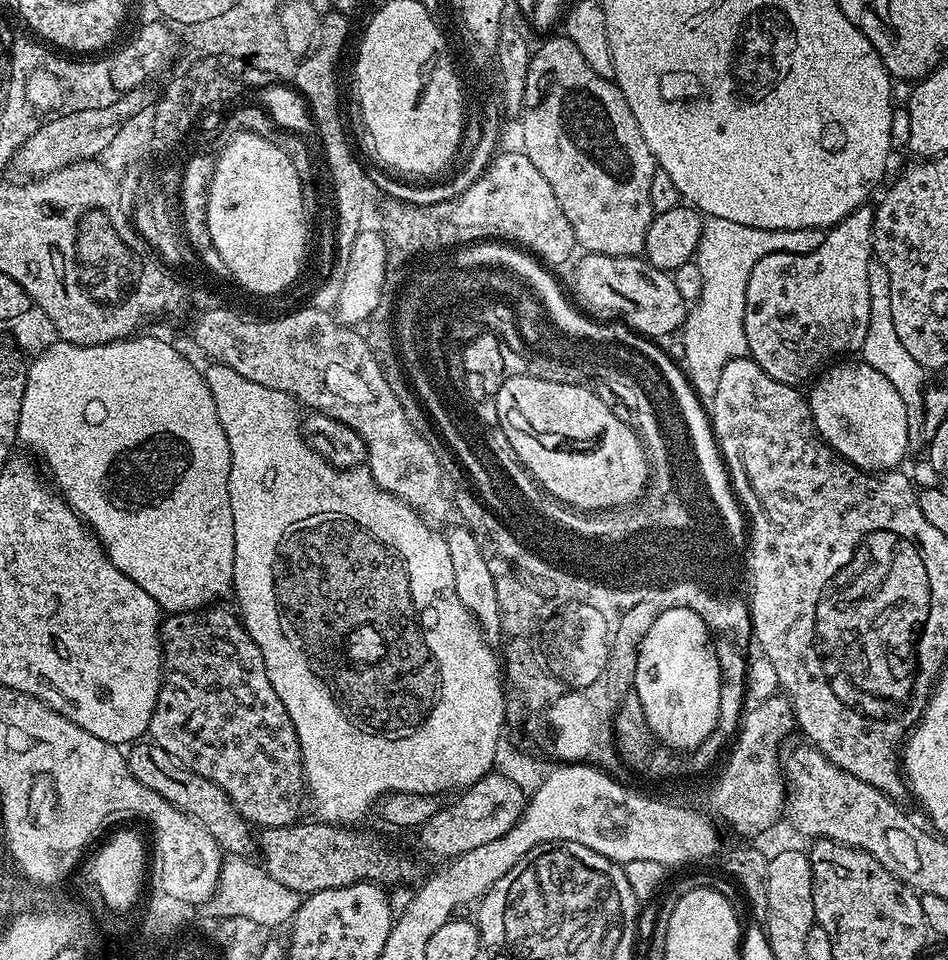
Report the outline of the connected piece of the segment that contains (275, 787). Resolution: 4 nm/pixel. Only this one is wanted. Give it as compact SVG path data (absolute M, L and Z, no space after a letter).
M205 606L163 617L160 626L160 646L164 649L162 679L147 735L177 763L220 786L249 825L260 830L285 828L301 819L300 807L306 804L298 734L282 698L270 686L262 650L250 638L239 615L231 607L220 607Z

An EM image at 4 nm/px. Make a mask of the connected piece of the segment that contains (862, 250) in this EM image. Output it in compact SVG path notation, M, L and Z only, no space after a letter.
M858 207L842 222L827 229L824 241L814 250L806 254L766 254L766 258L762 258L762 262L750 270L750 278L746 282L744 315L748 356L762 366L770 378L793 386L807 385L829 362L843 357L840 356L843 352L859 353L862 342L866 342L868 328L874 322L872 288L868 285L868 263L874 260L873 215L871 207Z

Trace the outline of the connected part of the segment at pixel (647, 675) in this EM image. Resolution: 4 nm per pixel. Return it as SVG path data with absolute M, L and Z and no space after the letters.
M693 608L666 609L647 625L636 656L636 687L644 724L661 745L691 750L716 729L719 712L720 659L710 639L708 622Z

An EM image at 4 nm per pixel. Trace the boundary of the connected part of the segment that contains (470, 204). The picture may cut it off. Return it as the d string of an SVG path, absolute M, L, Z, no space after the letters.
M501 151L488 161L488 168L468 190L451 205L452 213L446 216L449 229L456 231L460 242L498 240L517 245L539 258L545 265L564 264L578 245L554 190L546 178L534 167L526 153Z

